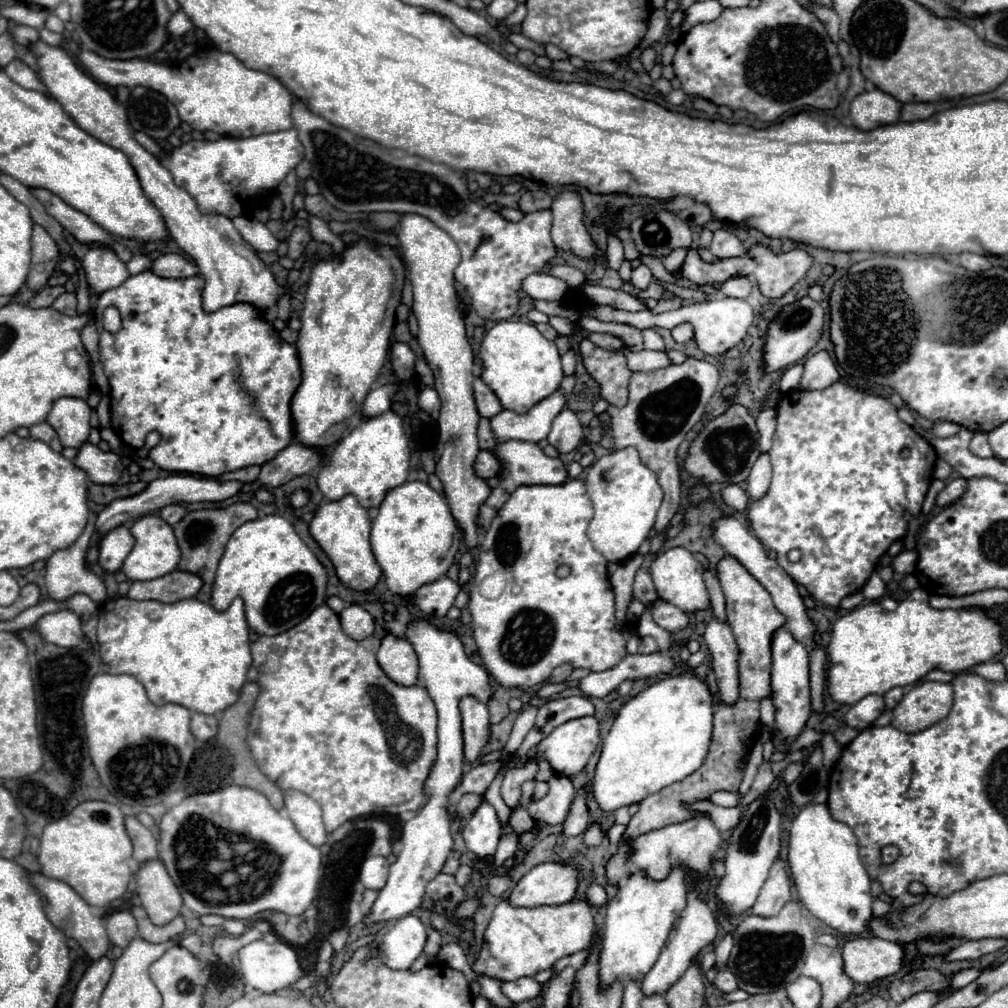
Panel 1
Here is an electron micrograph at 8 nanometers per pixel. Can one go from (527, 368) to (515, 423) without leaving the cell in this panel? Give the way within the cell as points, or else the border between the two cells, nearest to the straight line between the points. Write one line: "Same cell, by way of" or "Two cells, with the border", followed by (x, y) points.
Two cells, with the border (503, 409), (512, 410), (516, 414), (526, 414), (544, 398), (548, 398), (548, 396), (551, 396), (556, 390), (560, 389)

